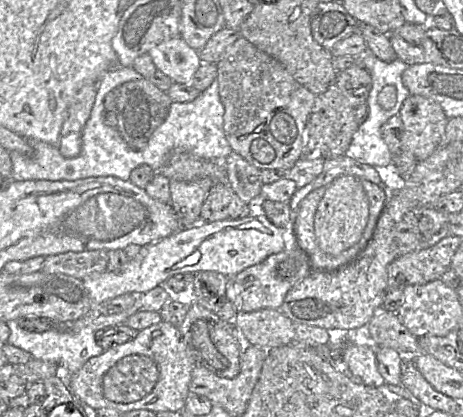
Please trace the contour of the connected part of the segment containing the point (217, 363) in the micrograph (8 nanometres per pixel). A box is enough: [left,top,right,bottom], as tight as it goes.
[177,302,243,379]

